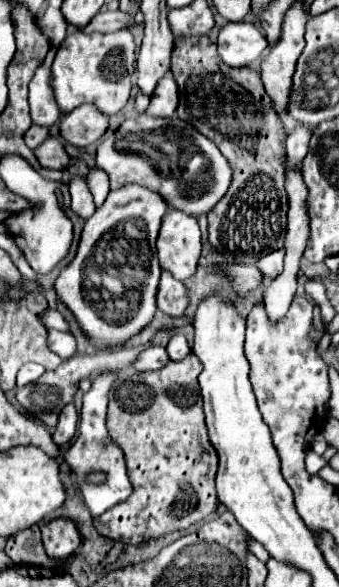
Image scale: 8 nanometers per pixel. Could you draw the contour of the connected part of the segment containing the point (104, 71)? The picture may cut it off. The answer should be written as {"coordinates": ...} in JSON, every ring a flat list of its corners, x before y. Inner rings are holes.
{"coordinates":[[71,29,59,45,57,57,51,65,51,89,61,113,69,113,79,105,91,103,103,115,119,113,131,91,131,75,135,63,135,43,129,29,115,33,83,33]]}

